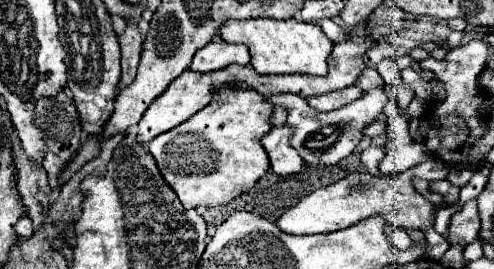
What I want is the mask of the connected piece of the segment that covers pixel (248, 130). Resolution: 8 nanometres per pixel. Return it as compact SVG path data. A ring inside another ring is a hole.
M225 90L223 104L211 100L195 116L149 142L149 152L171 190L185 208L215 208L249 192L269 170L261 138L273 128L273 106L255 90Z

